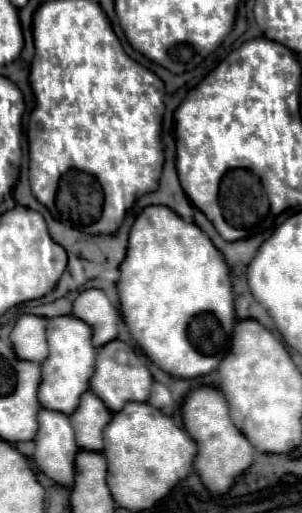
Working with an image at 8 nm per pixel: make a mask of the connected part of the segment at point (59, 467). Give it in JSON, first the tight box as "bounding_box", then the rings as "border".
{"bounding_box":[34,407,78,487],"border":[[[42,407],[38,411],[38,425],[38,435],[34,439],[34,461],[38,469],[56,483],[72,487],[78,445],[68,415]]]}

